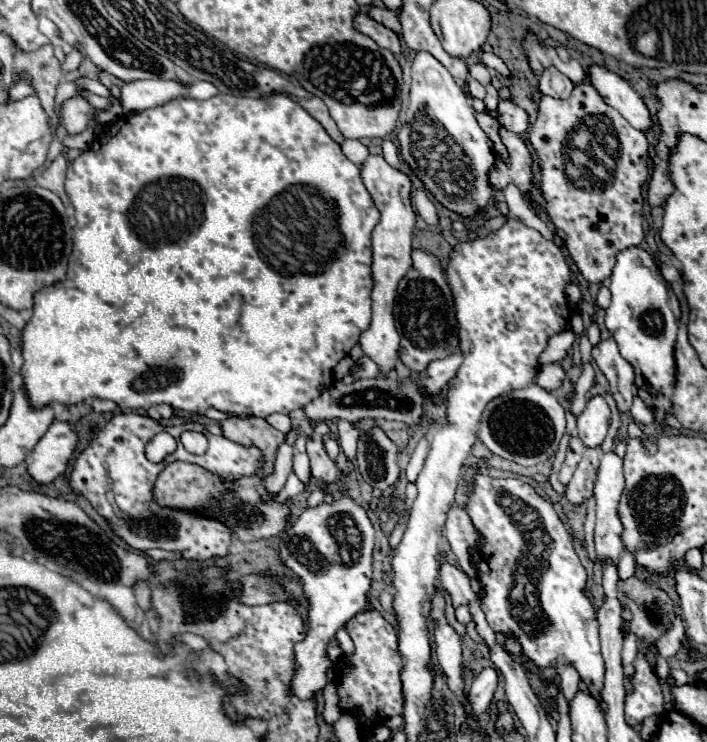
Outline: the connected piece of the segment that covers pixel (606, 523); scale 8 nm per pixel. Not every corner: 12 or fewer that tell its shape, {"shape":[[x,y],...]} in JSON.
{"shape":[[602,453],[594,497],[598,559],[618,563],[624,489],[622,459]]}

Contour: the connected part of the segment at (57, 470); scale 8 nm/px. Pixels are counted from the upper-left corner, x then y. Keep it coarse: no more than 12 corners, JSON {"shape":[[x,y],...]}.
{"shape":[[54,421],[32,449],[28,473],[52,483],[66,471],[78,435]]}

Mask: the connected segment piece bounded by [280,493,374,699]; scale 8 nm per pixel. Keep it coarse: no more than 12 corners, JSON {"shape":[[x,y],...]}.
{"shape":[[348,495],[280,537],[310,603],[292,691],[326,687],[328,639],[364,611],[374,527]]}

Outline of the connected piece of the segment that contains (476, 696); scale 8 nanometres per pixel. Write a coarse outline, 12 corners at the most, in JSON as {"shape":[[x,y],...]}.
{"shape":[[486,667],[470,685],[474,715],[492,703],[498,671]]}

